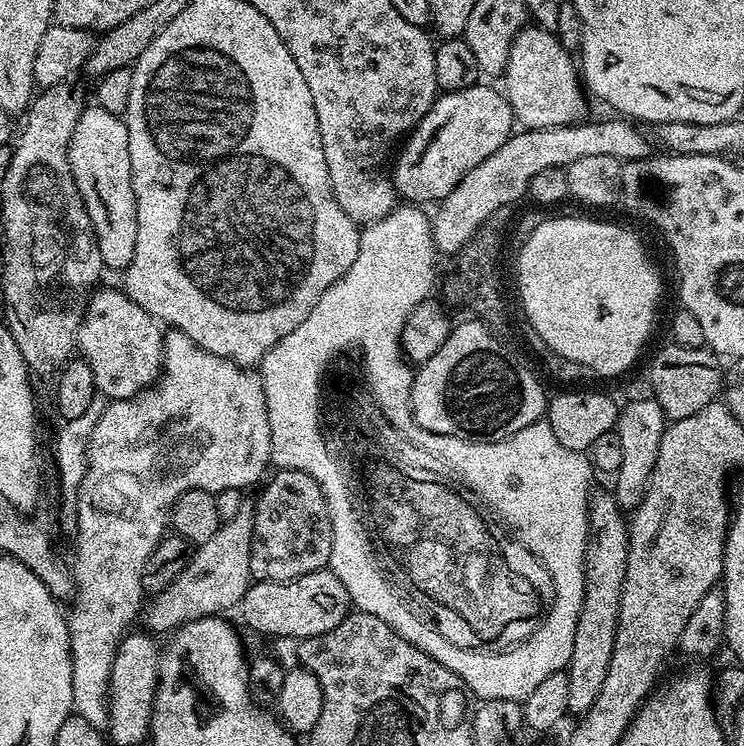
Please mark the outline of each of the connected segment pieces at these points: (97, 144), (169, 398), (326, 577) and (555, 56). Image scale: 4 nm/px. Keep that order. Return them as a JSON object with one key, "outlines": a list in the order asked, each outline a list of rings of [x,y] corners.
{"outlines":[[[[95,106],[85,107],[74,126],[68,157],[76,189],[80,191],[86,214],[96,231],[105,269],[128,268],[138,242],[138,218],[132,189],[128,128],[123,119]]],[[[175,330],[164,332],[164,362],[162,375],[151,388],[145,388],[137,396],[131,396],[129,400],[113,400],[109,403],[105,413],[93,426],[93,433],[88,440],[87,468],[82,478],[80,491],[77,494],[76,520],[77,528],[74,533],[76,540],[76,564],[71,565],[74,577],[74,601],[76,605],[72,613],[67,613],[68,633],[70,634],[70,650],[72,651],[72,707],[75,715],[86,718],[90,726],[101,730],[108,727],[108,683],[110,682],[110,670],[116,657],[116,648],[124,639],[126,633],[133,627],[132,619],[142,610],[142,601],[146,593],[142,586],[142,574],[146,570],[146,562],[150,554],[158,546],[158,542],[164,539],[166,529],[170,524],[170,513],[174,502],[182,494],[190,490],[206,490],[213,494],[222,490],[248,490],[251,484],[259,485],[265,479],[264,471],[270,468],[271,461],[271,430],[270,420],[267,417],[267,400],[264,393],[264,384],[261,373],[243,364],[236,364],[233,360],[222,358],[218,354],[210,354],[202,350],[186,334]]],[[[321,570],[292,581],[262,581],[257,580],[246,590],[243,600],[238,605],[238,612],[244,615],[244,620],[256,632],[261,632],[269,638],[280,636],[292,636],[296,640],[305,640],[314,634],[326,634],[326,630],[334,630],[342,618],[346,618],[352,608],[350,594],[346,594],[346,586],[342,586],[342,581],[335,576],[331,570]]],[[[525,26],[512,43],[506,70],[502,73],[502,91],[508,98],[513,117],[525,129],[566,128],[585,119],[586,88],[578,75],[578,64],[573,53],[560,45],[555,32]]]]}

